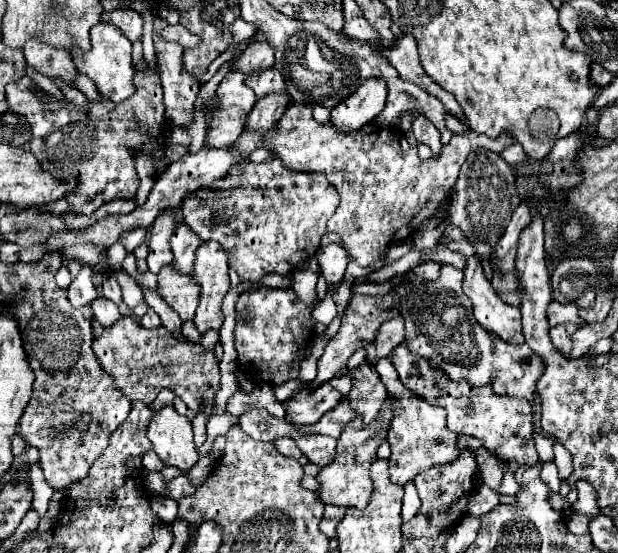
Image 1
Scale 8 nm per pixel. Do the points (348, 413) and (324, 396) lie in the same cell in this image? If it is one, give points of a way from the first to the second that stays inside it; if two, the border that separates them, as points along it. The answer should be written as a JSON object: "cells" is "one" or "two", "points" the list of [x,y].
{"cells":"two","points":[[294,425],[314,425],[319,419],[323,418],[323,415],[332,411],[332,408],[337,407],[340,400],[343,400],[345,397]]}

